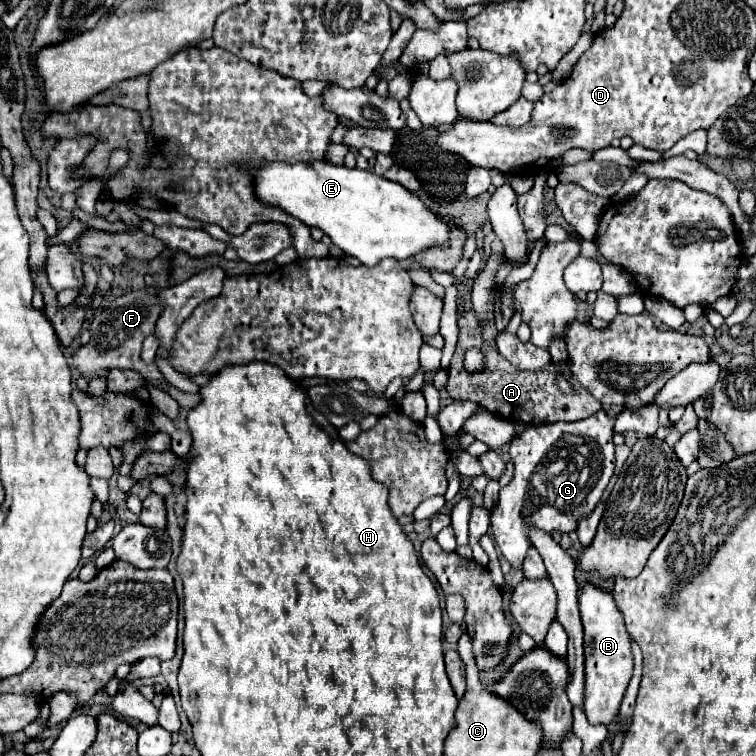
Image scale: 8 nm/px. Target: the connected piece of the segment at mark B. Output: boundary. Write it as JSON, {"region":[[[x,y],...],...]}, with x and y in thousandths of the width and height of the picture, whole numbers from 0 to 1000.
{"region":[[[772,771],[767,779],[767,813],[772,827],[772,869],[775,869],[775,927],[772,940],[783,959],[807,959],[815,946],[831,901],[836,896],[833,840],[825,829],[825,816],[807,782]]]}

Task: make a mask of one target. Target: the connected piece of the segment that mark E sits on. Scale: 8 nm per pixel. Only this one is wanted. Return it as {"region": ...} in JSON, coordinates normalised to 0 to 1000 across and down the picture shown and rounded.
{"region":[[[413,213],[413,216],[392,216],[392,218],[378,218],[378,216],[349,216],[349,224],[339,229],[339,258],[344,261],[347,269],[365,271],[376,276],[378,282],[389,284],[392,290],[402,292],[407,300],[423,300],[442,324],[447,324],[458,337],[471,340],[479,351],[497,351],[508,340],[519,340],[524,345],[537,345],[563,329],[571,327],[585,327],[590,329],[595,324],[595,308],[601,300],[608,300],[603,292],[593,292],[574,279],[569,279],[558,263],[540,250],[529,247],[521,239],[513,239],[508,234],[500,234],[489,226],[476,226],[476,224],[458,224],[442,221],[434,213]]]}

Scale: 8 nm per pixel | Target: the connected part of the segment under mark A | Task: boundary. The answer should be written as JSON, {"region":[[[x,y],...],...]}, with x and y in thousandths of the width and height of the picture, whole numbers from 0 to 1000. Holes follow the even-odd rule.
{"region":[[[611,390],[608,393],[611,403],[614,403],[614,414],[606,422],[606,433],[608,433],[608,443],[606,443],[606,456],[603,456],[603,467],[595,478],[593,485],[593,509],[590,517],[598,528],[619,528],[619,530],[630,530],[635,536],[640,536],[640,541],[646,541],[648,546],[656,546],[672,557],[690,557],[693,562],[717,562],[717,560],[730,560],[730,557],[767,557],[772,552],[786,549],[788,544],[794,544],[794,533],[786,530],[751,493],[751,488],[746,488],[746,496],[757,504],[757,509],[762,512],[765,522],[759,525],[749,525],[743,522],[743,517],[733,509],[733,493],[735,485],[728,483],[717,491],[688,491],[680,483],[675,483],[659,464],[653,456],[643,456],[638,451],[635,443],[635,427],[627,419],[627,414],[622,411],[622,390]],[[632,459],[638,462],[640,470],[640,491],[632,493],[619,493],[614,488],[614,470],[619,462]]]}

